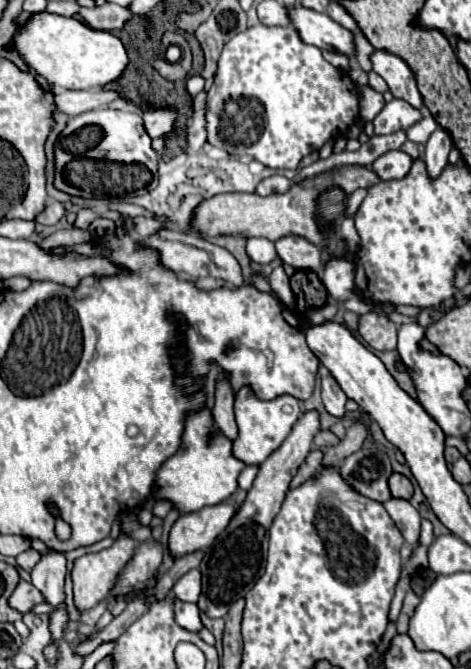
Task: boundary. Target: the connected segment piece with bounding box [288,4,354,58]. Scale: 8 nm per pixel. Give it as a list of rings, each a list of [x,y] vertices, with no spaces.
[[[294,4],[288,6],[288,16],[302,42],[314,44],[320,50],[338,50],[350,58],[354,56],[352,32],[336,24],[328,14],[314,12],[302,4]]]

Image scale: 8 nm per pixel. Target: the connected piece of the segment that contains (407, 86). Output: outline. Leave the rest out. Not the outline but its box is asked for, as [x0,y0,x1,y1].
[370,50,422,108]

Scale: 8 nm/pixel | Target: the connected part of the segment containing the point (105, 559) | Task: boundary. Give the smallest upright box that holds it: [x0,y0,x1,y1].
[70,536,136,612]

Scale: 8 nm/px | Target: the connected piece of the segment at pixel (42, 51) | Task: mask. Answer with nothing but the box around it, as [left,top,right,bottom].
[14,12,128,90]

